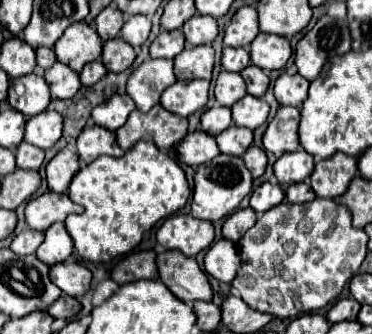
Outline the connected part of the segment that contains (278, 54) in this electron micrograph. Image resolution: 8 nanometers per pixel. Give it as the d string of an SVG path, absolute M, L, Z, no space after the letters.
M260 32L250 44L252 62L266 72L282 70L290 58L290 54L292 54L290 42L282 36Z

